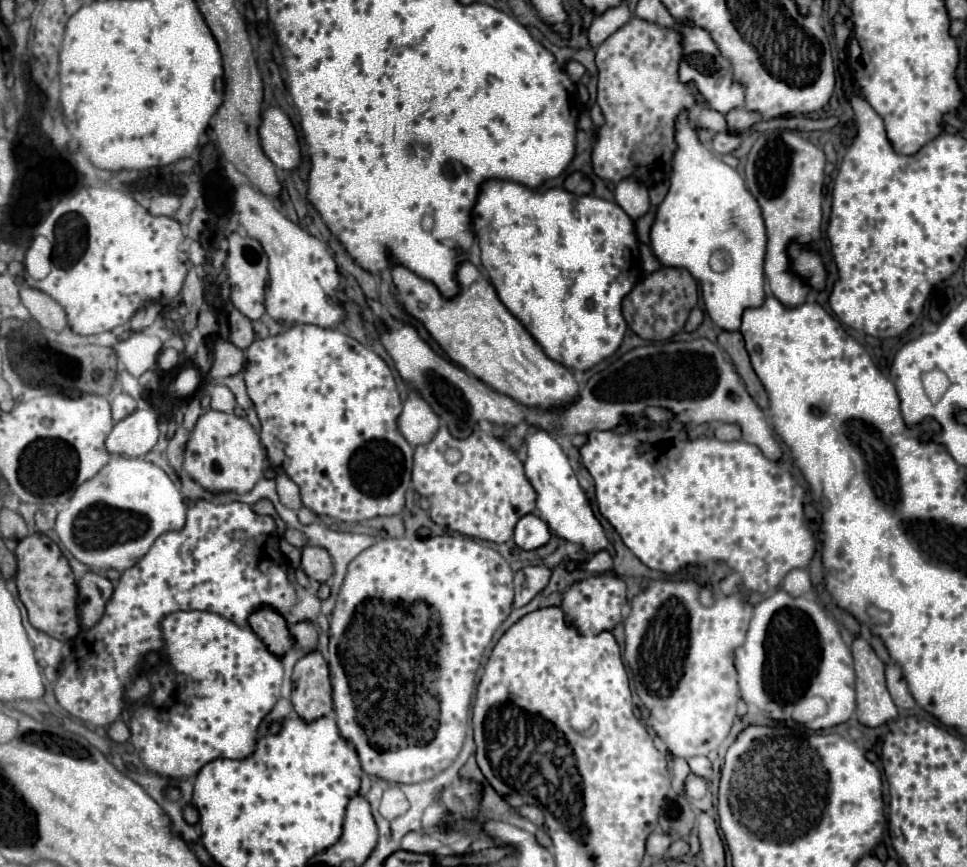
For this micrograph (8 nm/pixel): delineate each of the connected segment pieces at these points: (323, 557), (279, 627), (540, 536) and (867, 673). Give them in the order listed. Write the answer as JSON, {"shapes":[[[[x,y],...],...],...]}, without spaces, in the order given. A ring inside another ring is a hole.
{"shapes":[[[[306,546],[302,550],[302,568],[308,574],[308,578],[320,584],[334,574],[334,566],[328,550],[322,550],[318,546]]],[[[260,608],[250,616],[250,628],[268,646],[270,654],[284,656],[294,648],[294,636],[288,630],[286,620],[272,608]]],[[[526,514],[518,520],[516,530],[514,530],[514,542],[522,550],[536,550],[540,546],[546,546],[552,538],[552,532],[548,524],[536,516],[536,514]]],[[[860,636],[852,642],[852,656],[856,670],[856,716],[860,724],[874,728],[894,720],[898,710],[886,690],[884,662]]]]}

